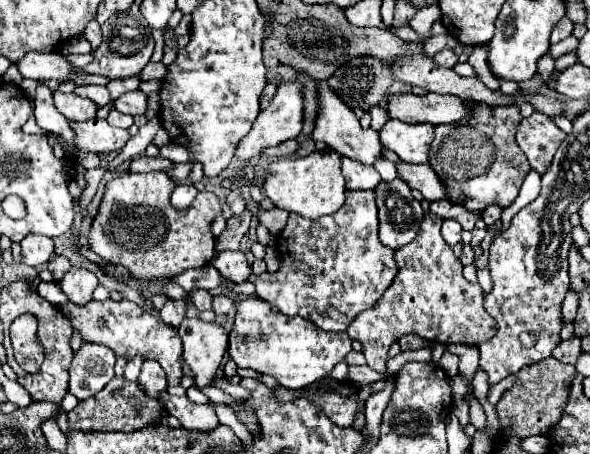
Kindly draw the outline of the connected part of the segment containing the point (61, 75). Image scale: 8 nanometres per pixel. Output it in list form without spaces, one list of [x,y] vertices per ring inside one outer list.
[[[28,52],[20,62],[18,70],[24,78],[32,80],[72,80],[76,68],[60,52]]]

